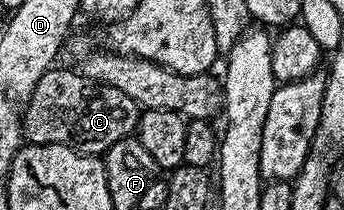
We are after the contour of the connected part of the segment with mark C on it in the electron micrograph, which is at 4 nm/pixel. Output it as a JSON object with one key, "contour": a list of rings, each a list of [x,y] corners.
{"contour":[[[51,68],[40,76],[40,80],[34,88],[24,106],[22,119],[22,137],[27,143],[39,146],[40,144],[66,144],[74,150],[81,150],[84,154],[95,156],[105,155],[116,140],[124,140],[131,137],[138,128],[138,115],[140,107],[132,100],[132,96],[124,96],[120,88],[103,86],[100,82],[93,82],[85,74],[74,70],[58,70]]]}

